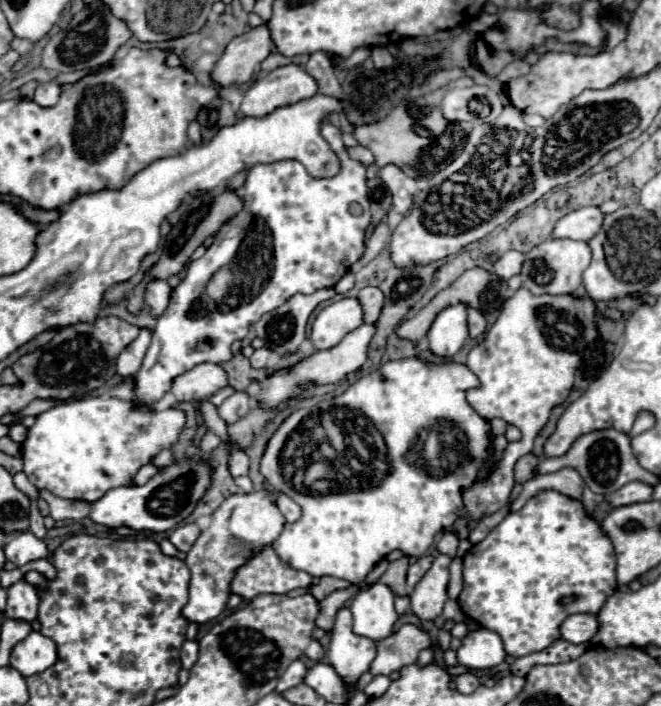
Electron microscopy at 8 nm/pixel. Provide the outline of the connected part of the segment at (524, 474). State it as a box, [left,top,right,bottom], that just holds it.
[515,455,531,483]

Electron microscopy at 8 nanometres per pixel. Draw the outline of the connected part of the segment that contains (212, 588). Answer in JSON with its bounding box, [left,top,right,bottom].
[183,491,285,623]

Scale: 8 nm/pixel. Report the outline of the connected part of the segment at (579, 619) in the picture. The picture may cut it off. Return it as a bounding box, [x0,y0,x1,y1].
[561,613,597,645]

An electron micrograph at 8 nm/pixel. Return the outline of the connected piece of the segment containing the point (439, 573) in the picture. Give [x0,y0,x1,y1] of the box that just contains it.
[411,555,451,619]

